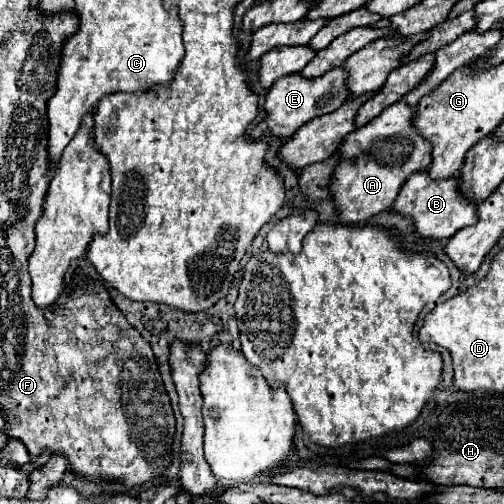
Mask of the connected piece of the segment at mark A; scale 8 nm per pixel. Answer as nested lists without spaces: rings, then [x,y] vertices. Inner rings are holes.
[[[398,101],[384,109],[380,117],[352,131],[338,149],[340,163],[334,169],[330,191],[338,207],[340,221],[360,223],[392,207],[402,183],[416,171],[432,163],[432,145],[414,129],[416,107]]]

